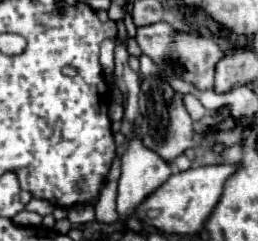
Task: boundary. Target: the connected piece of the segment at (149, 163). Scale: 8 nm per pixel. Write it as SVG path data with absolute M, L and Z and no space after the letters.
M140 137L130 139L122 157L122 177L118 183L118 213L128 217L152 191L172 173L172 165L142 145Z

